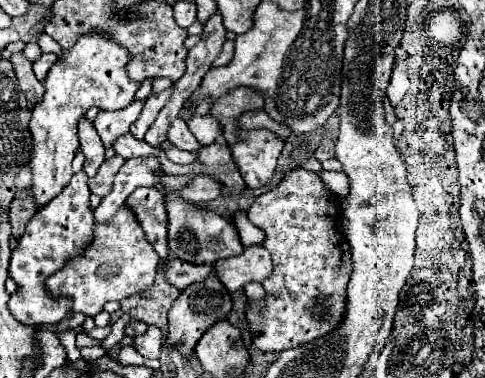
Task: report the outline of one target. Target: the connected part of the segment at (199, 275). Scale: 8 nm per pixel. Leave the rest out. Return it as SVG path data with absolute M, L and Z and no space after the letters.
M168 258L166 260L166 274L168 280L178 288L184 290L194 282L202 282L206 280L210 274L214 274L214 266L194 266L188 262L182 262L178 258Z

